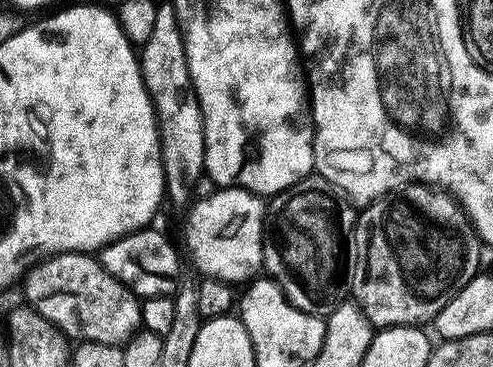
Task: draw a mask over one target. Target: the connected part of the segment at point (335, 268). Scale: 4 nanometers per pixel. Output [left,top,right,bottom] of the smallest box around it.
[264,179,357,318]

